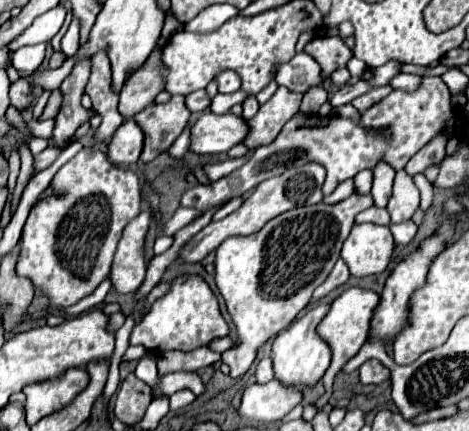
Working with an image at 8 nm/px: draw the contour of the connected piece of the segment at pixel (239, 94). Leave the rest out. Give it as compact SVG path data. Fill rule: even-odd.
M241 89L231 94L218 93L212 99L209 108L211 108L211 112L215 114L225 114L229 112L232 106L238 103L238 101L244 101L248 97L248 95L249 94Z

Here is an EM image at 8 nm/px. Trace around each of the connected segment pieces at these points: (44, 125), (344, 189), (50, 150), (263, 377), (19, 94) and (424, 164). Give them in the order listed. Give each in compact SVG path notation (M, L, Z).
M29 120L27 128L31 132L31 136L39 136L39 138L49 138L49 134L53 132L53 120Z
M353 180L343 182L341 186L337 186L337 190L335 190L331 196L323 198L323 202L325 202L325 204L337 204L337 202L341 202L341 200L349 198L351 194L353 194Z
M48 146L41 153L34 155L34 172L31 175L33 178L38 172L48 168L61 154L63 150Z
M263 358L259 364L257 364L257 372L255 372L255 378L259 384L265 384L269 380L273 380L273 368L271 368L271 358Z
M17 80L15 84L11 84L11 90L9 90L9 96L11 96L11 104L23 112L31 106L33 102L33 92L31 92L31 84L27 80Z
M439 134L437 138L433 138L433 142L429 142L427 146L423 146L405 166L405 172L413 178L415 174L423 174L429 166L439 164L445 158L445 144L447 138L445 134Z

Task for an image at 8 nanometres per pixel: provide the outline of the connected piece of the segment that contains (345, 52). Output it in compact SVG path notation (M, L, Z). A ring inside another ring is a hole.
M317 36L311 42L307 42L305 50L321 66L323 78L331 76L331 72L337 66L345 66L347 60L353 56L353 52L345 46L345 42L339 36L323 36L323 38Z

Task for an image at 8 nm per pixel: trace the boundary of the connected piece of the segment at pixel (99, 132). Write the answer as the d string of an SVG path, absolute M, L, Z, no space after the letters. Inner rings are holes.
M97 52L91 58L91 78L85 92L89 94L93 108L101 116L102 122L96 129L94 138L109 138L123 122L118 111L119 94L111 86L111 66L105 52Z

